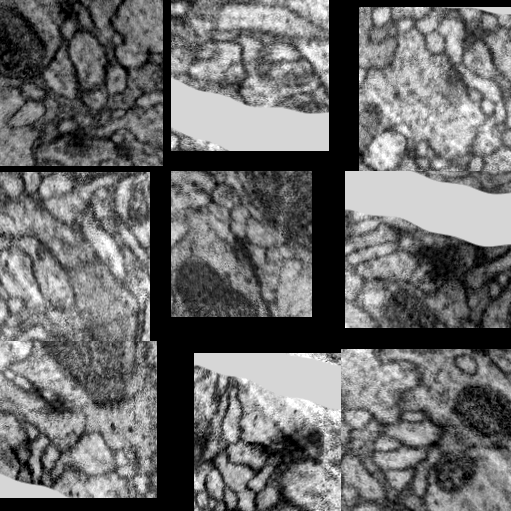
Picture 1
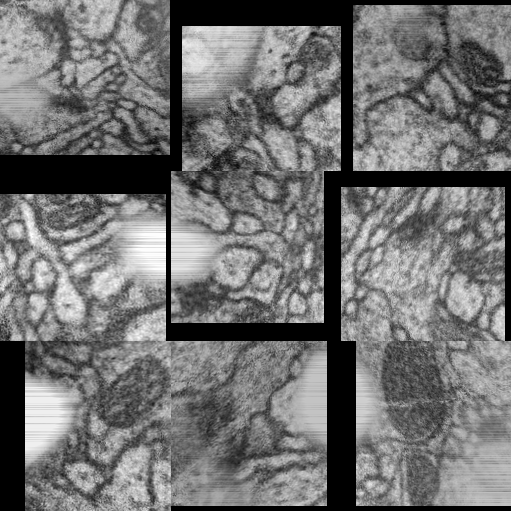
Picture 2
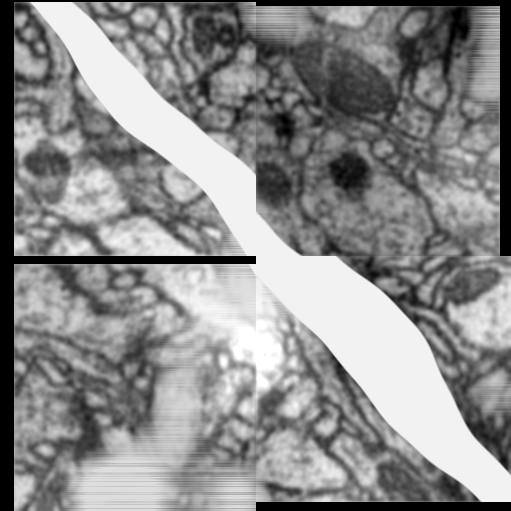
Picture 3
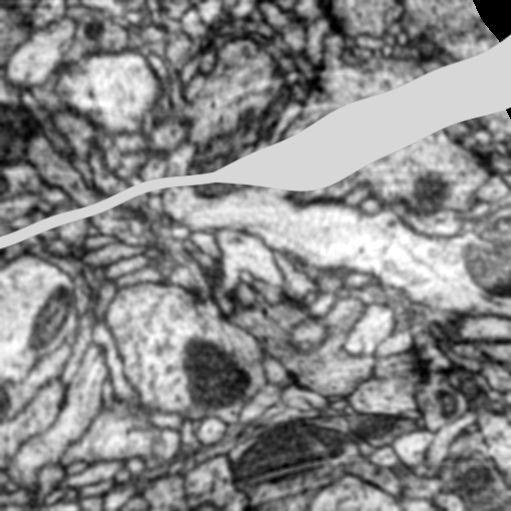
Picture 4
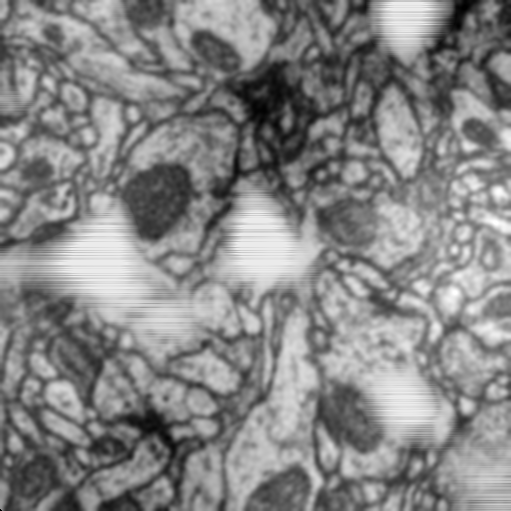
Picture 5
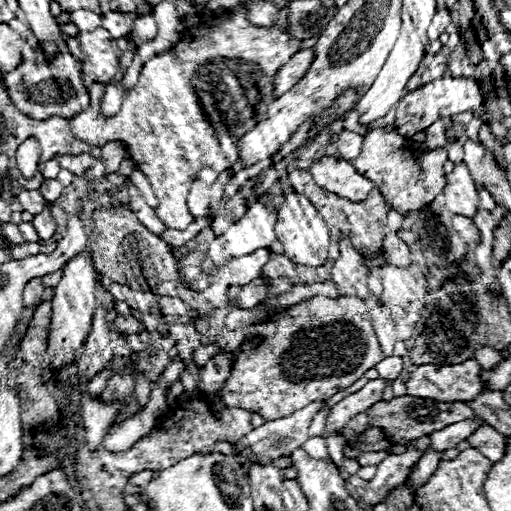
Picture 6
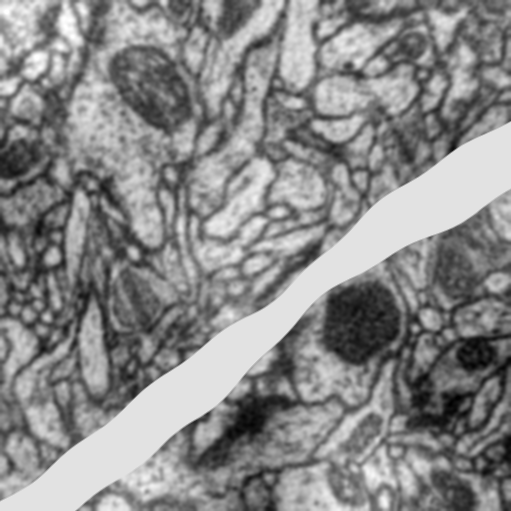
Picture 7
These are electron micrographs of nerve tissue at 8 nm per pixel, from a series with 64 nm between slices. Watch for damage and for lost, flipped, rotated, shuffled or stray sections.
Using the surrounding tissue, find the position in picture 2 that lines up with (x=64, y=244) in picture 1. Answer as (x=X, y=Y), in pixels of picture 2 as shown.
(x=139, y=303)

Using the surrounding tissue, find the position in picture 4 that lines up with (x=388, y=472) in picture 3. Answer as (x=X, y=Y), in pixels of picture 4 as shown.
(x=20, y=143)

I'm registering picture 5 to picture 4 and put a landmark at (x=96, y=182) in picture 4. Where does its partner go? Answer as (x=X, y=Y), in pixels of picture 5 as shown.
(x=336, y=101)

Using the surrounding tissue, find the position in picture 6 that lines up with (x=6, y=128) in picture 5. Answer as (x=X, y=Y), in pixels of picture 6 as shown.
(x=429, y=452)

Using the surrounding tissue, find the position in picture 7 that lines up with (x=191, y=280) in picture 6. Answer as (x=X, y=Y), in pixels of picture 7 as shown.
(x=178, y=289)

